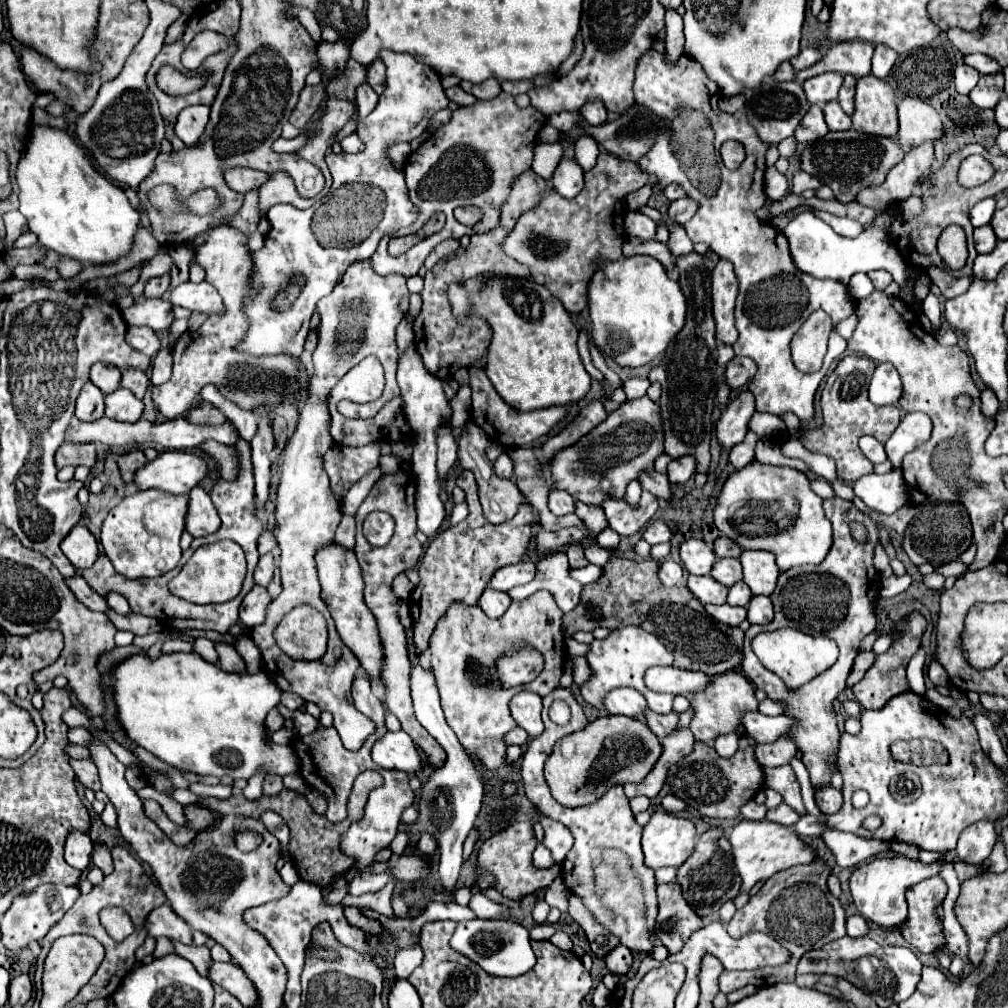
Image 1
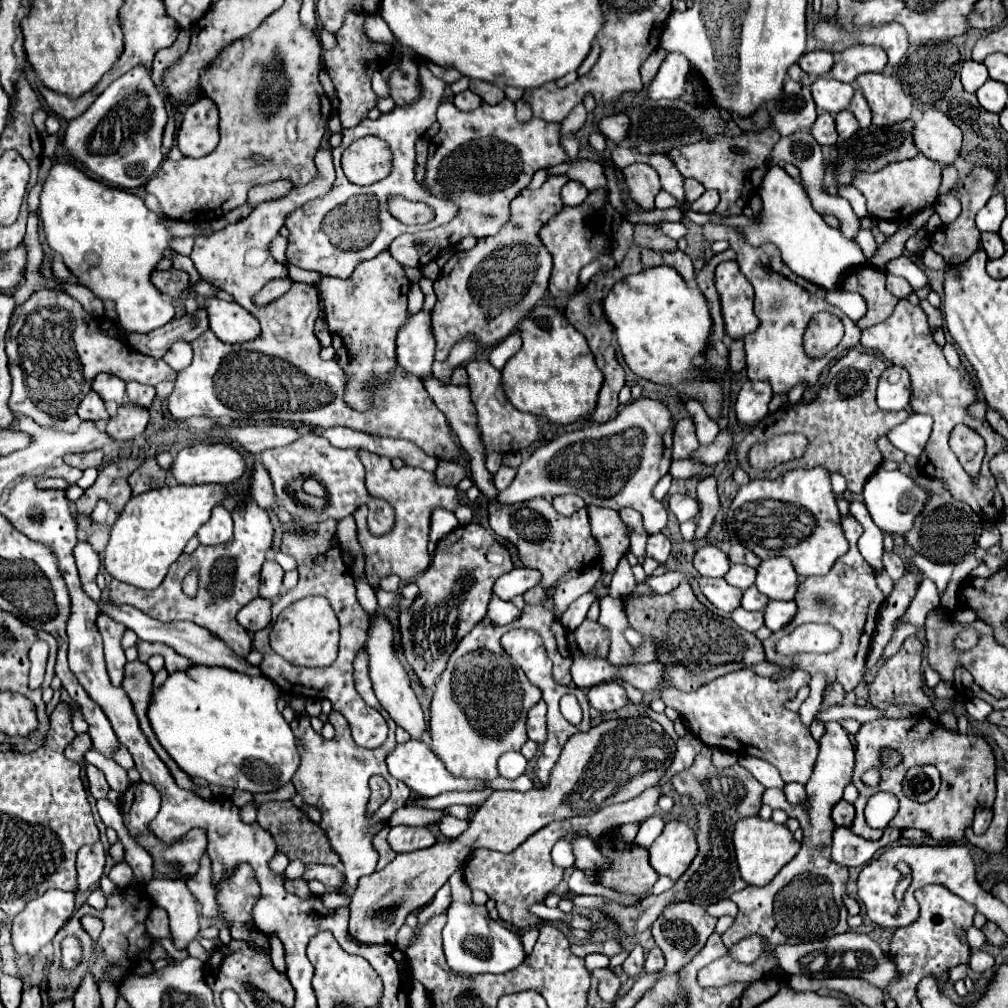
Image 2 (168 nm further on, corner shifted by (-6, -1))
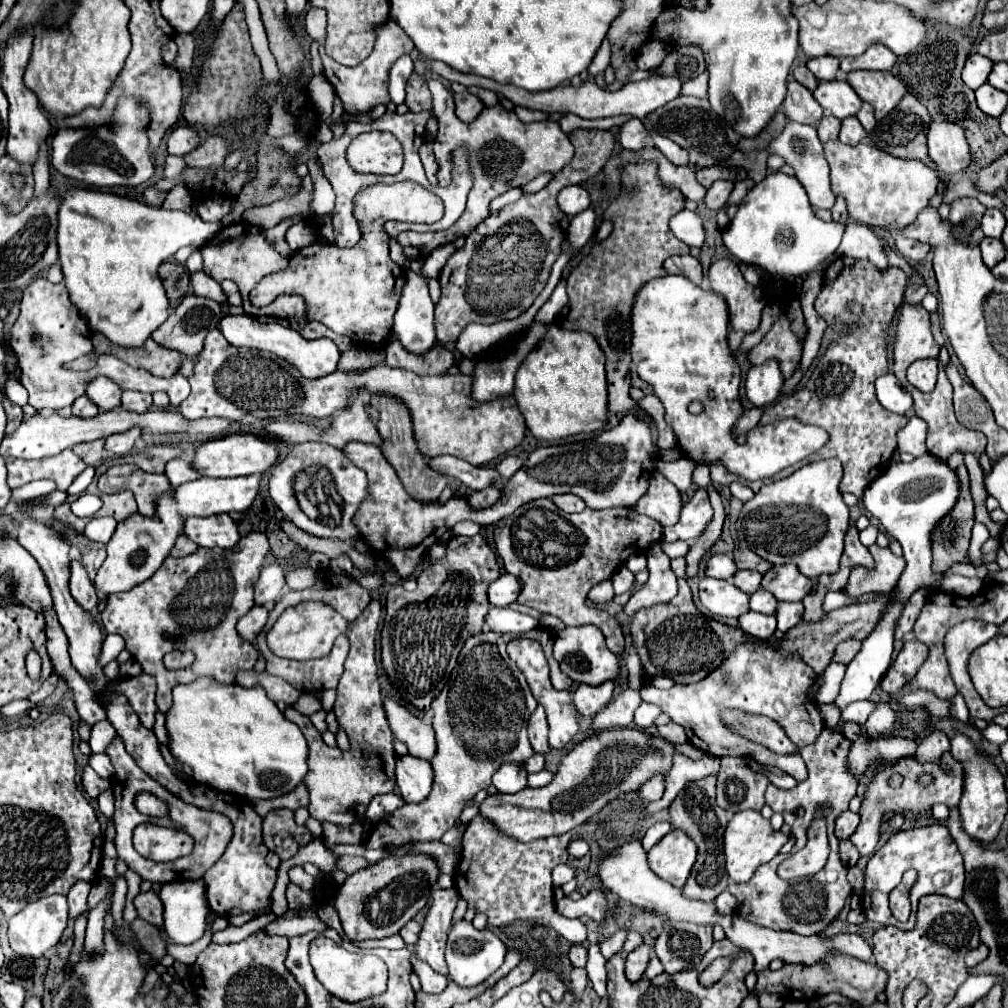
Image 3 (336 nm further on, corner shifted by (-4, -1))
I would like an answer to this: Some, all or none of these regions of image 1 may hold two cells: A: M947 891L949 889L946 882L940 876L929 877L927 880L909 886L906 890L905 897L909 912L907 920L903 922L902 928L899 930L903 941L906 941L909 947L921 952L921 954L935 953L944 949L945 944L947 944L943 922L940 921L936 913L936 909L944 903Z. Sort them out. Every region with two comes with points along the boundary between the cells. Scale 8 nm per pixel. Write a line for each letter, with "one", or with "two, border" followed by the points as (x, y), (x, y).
A: one

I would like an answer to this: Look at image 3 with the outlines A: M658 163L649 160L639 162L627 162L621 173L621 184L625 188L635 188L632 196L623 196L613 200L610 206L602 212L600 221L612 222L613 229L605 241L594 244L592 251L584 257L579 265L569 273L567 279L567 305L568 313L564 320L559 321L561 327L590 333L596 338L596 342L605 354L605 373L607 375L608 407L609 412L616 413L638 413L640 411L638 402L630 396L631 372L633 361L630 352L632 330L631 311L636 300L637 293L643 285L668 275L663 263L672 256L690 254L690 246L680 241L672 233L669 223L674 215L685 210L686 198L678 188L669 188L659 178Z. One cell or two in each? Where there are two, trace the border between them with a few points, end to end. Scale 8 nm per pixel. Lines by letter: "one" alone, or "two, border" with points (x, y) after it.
A: one

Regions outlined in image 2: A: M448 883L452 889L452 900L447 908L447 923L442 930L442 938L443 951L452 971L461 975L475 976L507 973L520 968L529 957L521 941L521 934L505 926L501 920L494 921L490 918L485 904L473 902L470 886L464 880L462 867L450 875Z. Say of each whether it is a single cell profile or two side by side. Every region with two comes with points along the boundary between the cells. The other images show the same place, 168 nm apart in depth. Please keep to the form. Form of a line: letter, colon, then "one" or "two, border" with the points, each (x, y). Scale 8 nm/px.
A: one

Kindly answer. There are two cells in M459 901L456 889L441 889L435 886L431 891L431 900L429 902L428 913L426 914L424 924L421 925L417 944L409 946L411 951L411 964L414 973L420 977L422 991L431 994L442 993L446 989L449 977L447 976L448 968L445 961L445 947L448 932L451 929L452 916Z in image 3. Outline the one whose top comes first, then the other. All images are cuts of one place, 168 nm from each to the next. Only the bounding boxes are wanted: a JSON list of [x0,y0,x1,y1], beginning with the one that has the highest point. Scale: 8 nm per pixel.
[[409,886,459,975],[411,953,449,994]]

